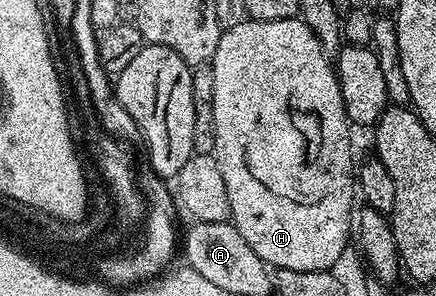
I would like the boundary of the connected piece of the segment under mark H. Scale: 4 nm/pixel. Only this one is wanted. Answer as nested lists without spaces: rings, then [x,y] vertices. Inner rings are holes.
[[[247,19],[236,27],[223,30],[218,39],[218,47],[211,59],[214,73],[213,91],[213,133],[216,136],[214,156],[226,182],[226,195],[230,195],[230,221],[236,230],[254,247],[258,255],[273,270],[325,271],[335,270],[340,256],[348,249],[348,236],[354,233],[354,209],[352,213],[352,191],[354,195],[354,163],[352,167],[352,137],[348,134],[350,122],[344,104],[342,91],[336,78],[333,62],[323,54],[322,47],[314,32],[301,19],[278,19],[277,21],[254,21]]]

